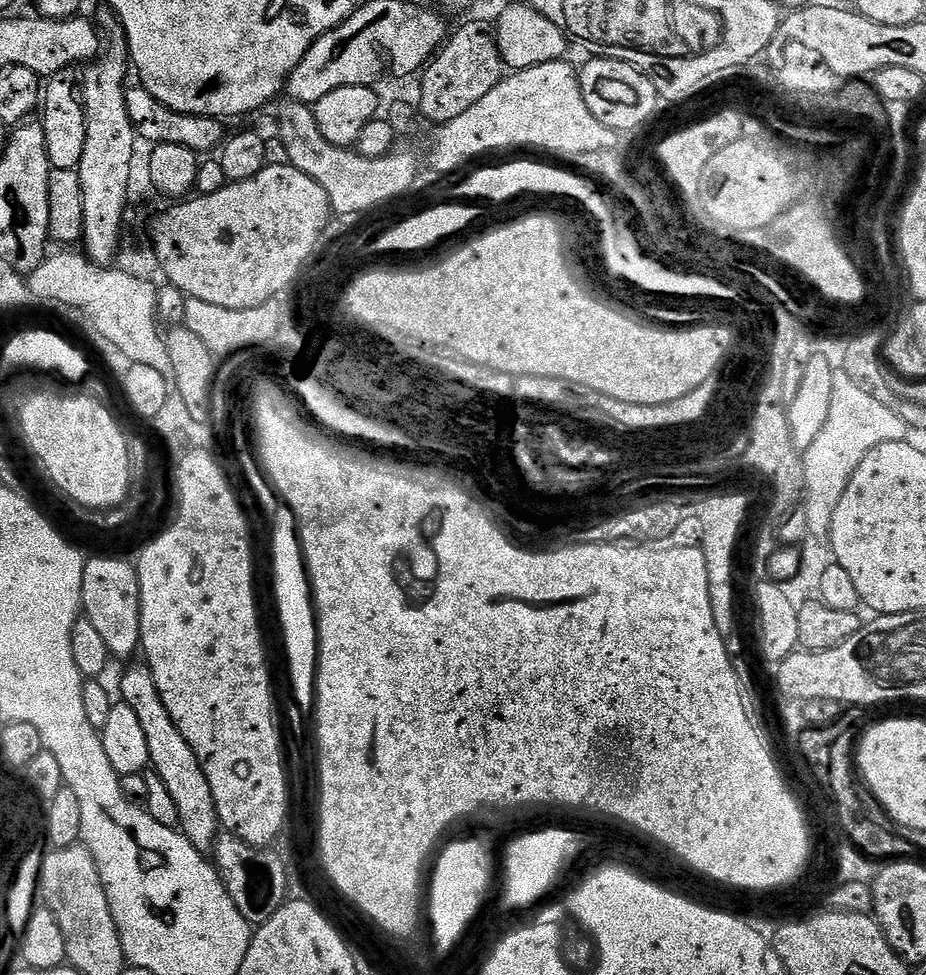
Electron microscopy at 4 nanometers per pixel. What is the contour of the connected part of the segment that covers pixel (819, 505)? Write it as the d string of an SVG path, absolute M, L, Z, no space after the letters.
M833 371L830 412L817 438L802 452L805 472L802 510L804 508L804 520L812 535L802 545L805 553L818 551L820 540L827 541L831 537L834 510L838 502L842 502L842 494L846 494L846 486L850 486L854 470L862 466L862 458L866 458L866 454L870 454L870 450L878 446L909 439L908 424L899 414L901 413L886 401L866 394L844 371Z

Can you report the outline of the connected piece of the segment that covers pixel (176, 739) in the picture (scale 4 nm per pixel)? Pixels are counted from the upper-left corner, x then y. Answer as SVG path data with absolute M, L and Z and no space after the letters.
M132 662L120 676L119 699L134 714L138 714L138 723L146 733L146 747L150 749L148 763L151 771L166 782L166 791L172 795L174 806L178 810L178 831L187 838L200 852L208 854L216 843L221 831L220 819L214 806L214 794L210 794L210 782L206 782L206 774L198 762L198 754L182 738L182 730L174 726L174 718L170 718L170 710L166 710L166 702L162 702L162 694L158 694L158 682L154 682L154 674L147 663Z

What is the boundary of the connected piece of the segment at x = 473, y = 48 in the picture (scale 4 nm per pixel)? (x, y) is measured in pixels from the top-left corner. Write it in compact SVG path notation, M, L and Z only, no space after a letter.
M472 20L469 24L464 24L460 29L453 31L451 35L445 39L442 47L437 51L436 55L432 57L430 63L423 69L420 80L420 108L418 104L418 112L425 116L426 119L432 123L432 126L443 126L449 124L454 118L458 118L458 114L466 114L466 110L470 110L470 106L474 106L474 102L482 102L482 98L486 98L486 94L490 94L490 90L494 90L494 86L498 86L500 81L504 79L506 75L506 65L504 59L500 56L500 51L496 45L496 38L491 27L488 28L480 20Z

